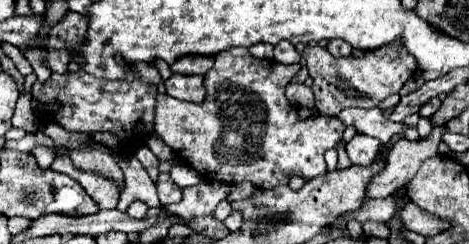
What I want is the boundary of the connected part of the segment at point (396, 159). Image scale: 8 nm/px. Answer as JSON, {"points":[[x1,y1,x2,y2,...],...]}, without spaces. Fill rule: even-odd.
{"points":[[434,126,428,138,406,140,400,138,388,154,386,168,368,184,368,198,384,198,406,188,420,164,432,156,438,156,438,144,446,126]]}

